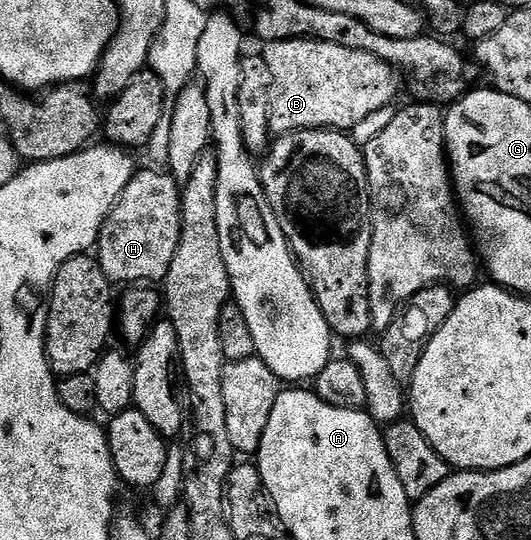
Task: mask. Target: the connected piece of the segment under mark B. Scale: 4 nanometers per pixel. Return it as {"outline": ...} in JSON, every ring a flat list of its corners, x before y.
{"outline":[[287,39,267,44,263,50,272,82,268,129,273,136,323,127,348,133,369,113,397,102,397,72,370,53,326,45,317,39]]}

